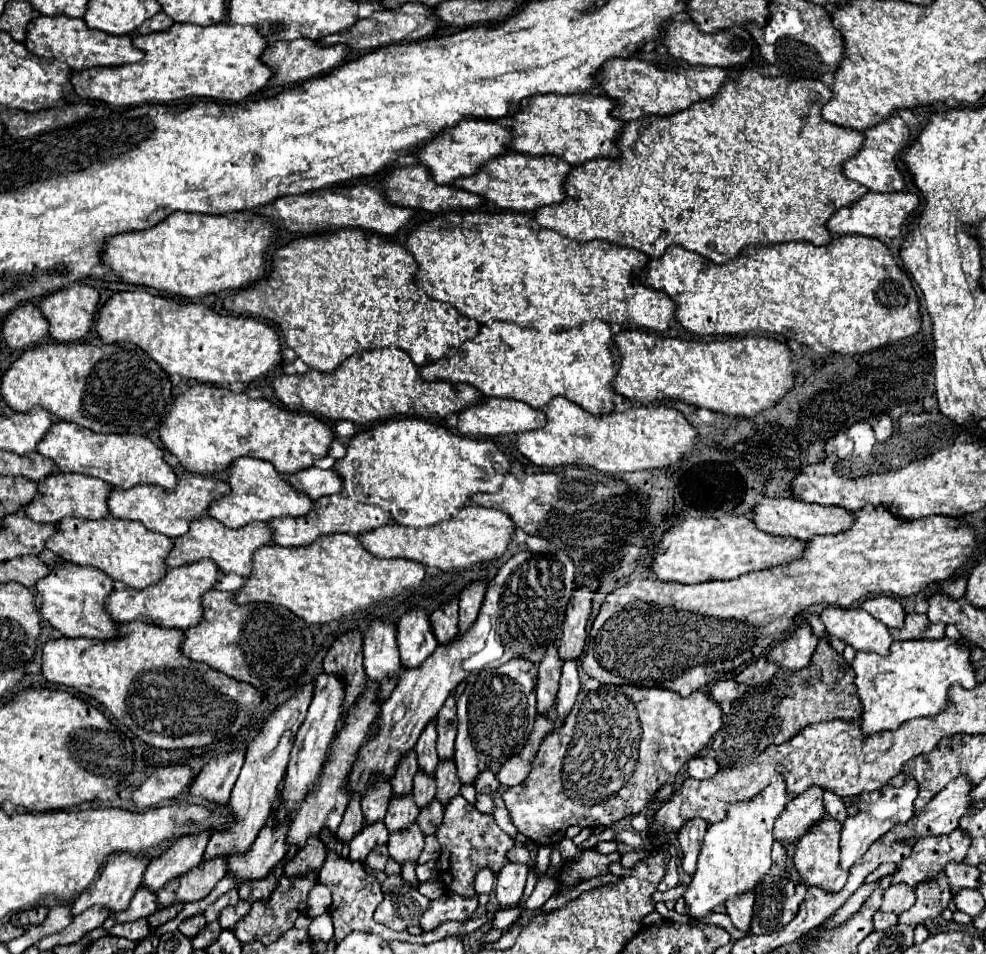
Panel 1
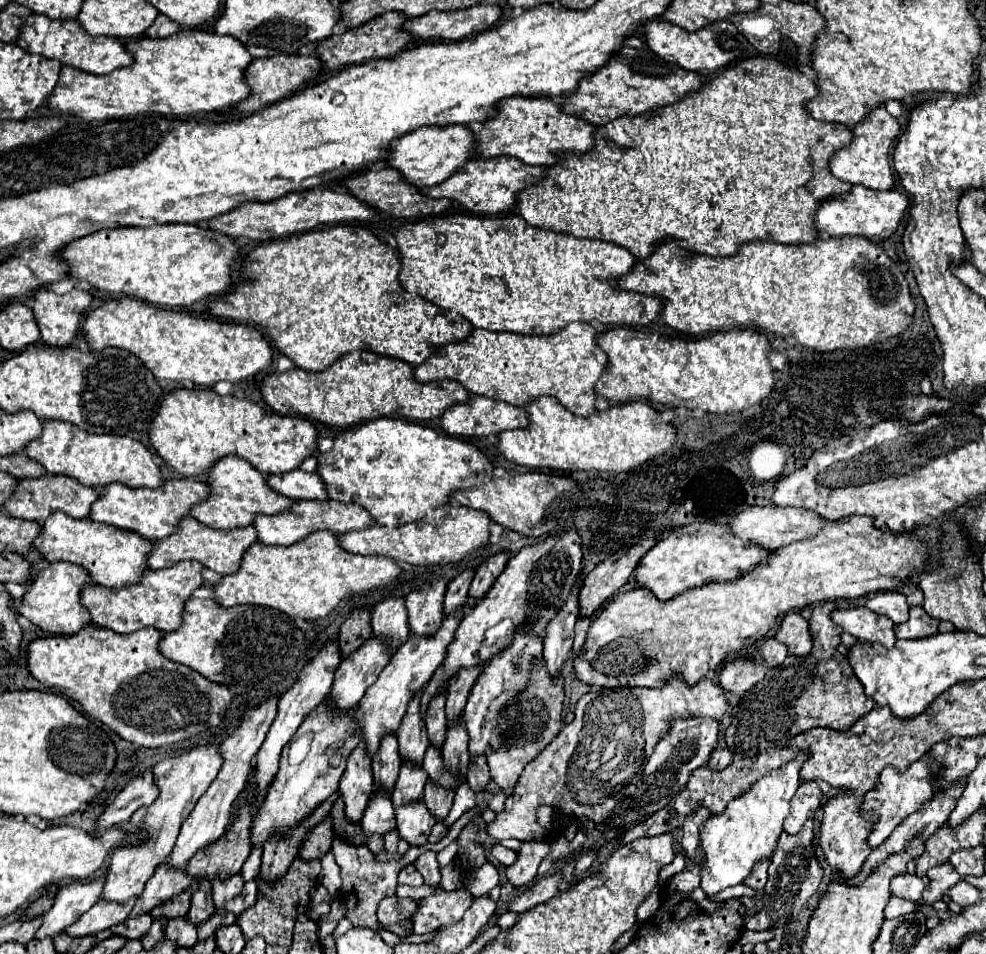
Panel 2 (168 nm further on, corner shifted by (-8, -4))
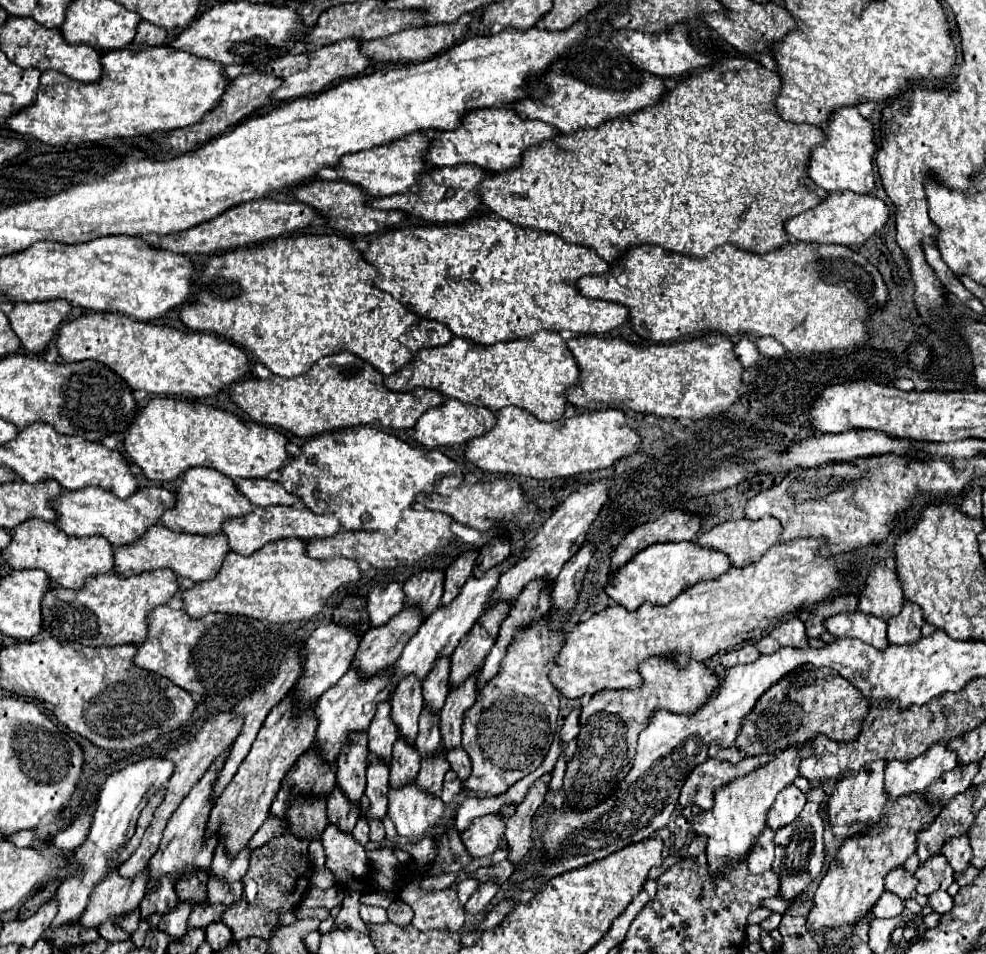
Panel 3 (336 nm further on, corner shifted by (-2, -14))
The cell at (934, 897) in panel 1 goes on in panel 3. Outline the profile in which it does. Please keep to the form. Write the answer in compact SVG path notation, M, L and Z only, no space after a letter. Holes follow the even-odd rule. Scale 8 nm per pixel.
M935 855L931 857L925 865L921 865L917 871L915 871L915 877L919 881L917 885L917 893L919 895L931 895L939 889L947 889L955 877L953 877L953 869L949 867L947 859L943 855Z

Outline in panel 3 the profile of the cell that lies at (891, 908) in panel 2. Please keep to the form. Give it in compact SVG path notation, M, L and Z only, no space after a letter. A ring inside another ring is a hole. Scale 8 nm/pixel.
M883 893L881 899L875 903L873 915L875 917L897 917L899 913L903 913L903 901L899 897L895 897L893 893Z

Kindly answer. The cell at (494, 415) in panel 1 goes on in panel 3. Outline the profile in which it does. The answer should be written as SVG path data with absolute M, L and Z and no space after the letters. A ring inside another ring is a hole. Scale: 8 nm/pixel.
M445 399L441 407L429 409L427 413L421 415L421 419L415 425L415 439L429 449L445 447L445 445L463 445L463 443L491 431L495 427L495 423L497 423L497 417L491 409L485 409L479 405L467 405L467 403L461 403L455 399Z

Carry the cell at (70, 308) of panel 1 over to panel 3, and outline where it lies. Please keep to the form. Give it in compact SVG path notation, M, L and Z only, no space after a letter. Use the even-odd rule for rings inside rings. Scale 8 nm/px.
M63 299L17 303L7 315L13 331L21 339L21 345L29 353L43 353L61 323L67 319L71 305Z

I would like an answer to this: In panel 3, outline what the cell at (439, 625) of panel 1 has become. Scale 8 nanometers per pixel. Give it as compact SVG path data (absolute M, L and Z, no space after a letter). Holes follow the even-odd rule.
M475 551L473 553L465 553L453 565L447 567L447 571L445 571L445 593L443 593L441 605L449 605L451 599L455 599L459 595L461 585L465 585L465 581L471 577L475 559L477 559Z

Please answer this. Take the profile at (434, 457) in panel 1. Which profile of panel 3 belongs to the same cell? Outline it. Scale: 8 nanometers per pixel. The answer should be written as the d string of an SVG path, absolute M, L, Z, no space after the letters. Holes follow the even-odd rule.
M361 425L353 429L341 429L323 433L301 447L301 455L293 457L279 473L279 483L301 501L313 513L333 513L341 525L349 531L389 531L397 527L405 511L417 503L417 495L435 491L439 483L449 479L449 483L463 483L463 469L457 461L449 459L439 449L425 449L401 441L399 437L385 433L381 429Z

